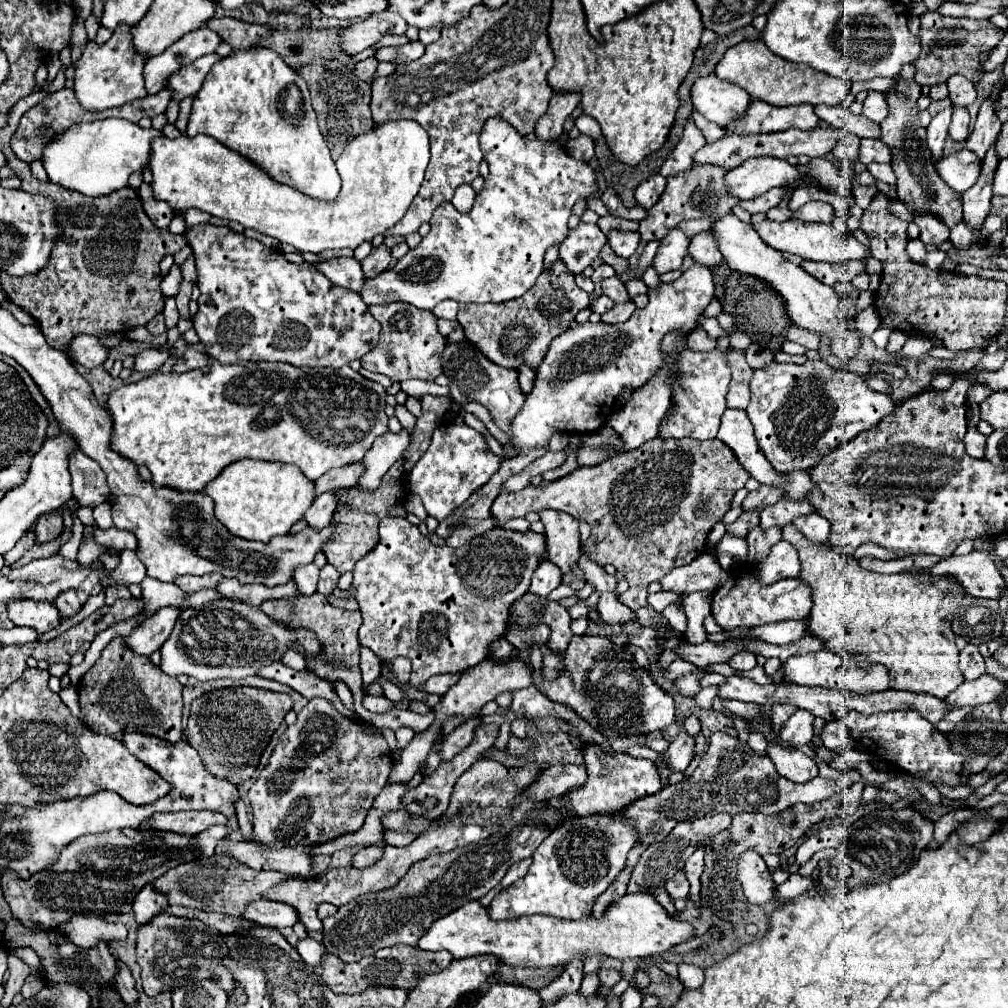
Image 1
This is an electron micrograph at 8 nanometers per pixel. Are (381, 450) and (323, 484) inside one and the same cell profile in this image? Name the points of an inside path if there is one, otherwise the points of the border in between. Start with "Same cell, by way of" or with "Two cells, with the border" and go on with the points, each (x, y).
Two cells, with the border (352, 488), (354, 486), (354, 483), (357, 483), (358, 477), (362, 474), (362, 463)

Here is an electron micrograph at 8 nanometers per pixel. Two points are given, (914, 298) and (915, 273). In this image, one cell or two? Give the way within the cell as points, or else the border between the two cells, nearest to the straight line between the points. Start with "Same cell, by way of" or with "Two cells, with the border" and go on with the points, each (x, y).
Same cell, by way of (917, 282)

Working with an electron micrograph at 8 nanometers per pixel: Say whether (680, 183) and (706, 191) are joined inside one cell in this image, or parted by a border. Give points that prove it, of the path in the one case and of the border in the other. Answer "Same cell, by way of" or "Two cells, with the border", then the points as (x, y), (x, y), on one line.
Same cell, by way of (686, 189), (699, 177), (703, 184)

